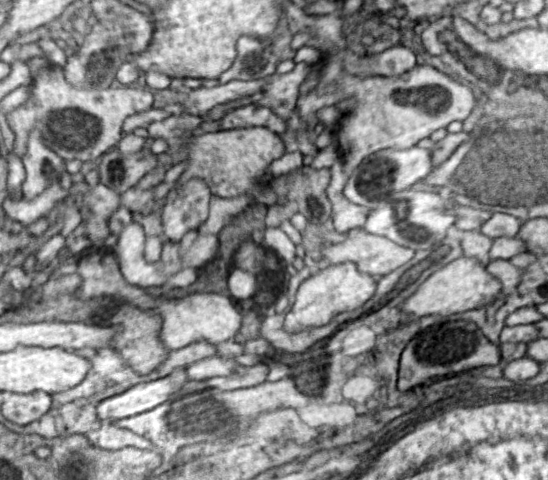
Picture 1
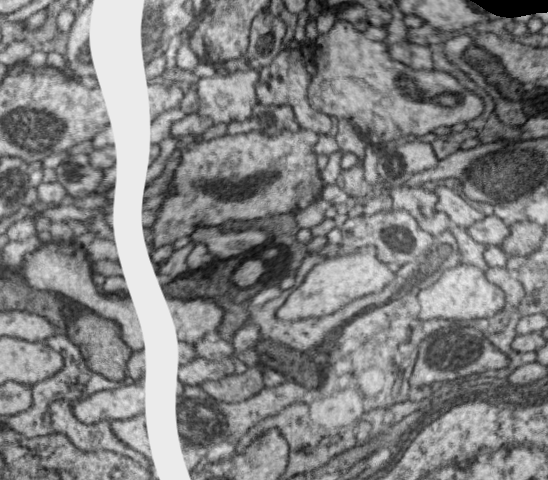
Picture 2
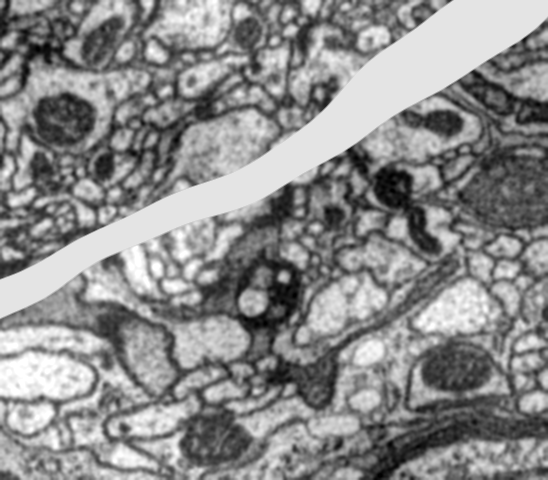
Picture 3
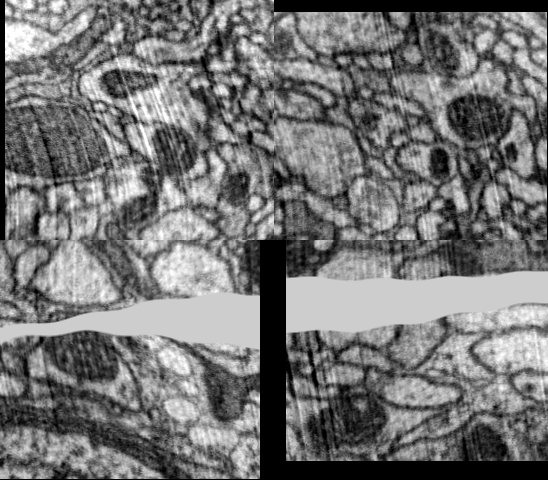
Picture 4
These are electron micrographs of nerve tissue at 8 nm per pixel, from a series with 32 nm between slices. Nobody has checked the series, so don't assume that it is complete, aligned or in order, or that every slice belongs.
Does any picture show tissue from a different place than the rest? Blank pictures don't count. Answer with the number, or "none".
none

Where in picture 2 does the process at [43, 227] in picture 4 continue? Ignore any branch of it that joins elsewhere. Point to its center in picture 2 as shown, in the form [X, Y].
[496, 256]

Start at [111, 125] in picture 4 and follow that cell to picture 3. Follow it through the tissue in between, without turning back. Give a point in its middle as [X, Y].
[454, 169]

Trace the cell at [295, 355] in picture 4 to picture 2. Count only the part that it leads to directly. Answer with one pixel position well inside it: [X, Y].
[249, 335]

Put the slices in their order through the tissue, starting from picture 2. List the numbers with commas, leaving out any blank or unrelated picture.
2, 3, 1, 4

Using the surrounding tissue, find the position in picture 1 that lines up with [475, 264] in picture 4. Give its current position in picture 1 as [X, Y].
[91, 315]

